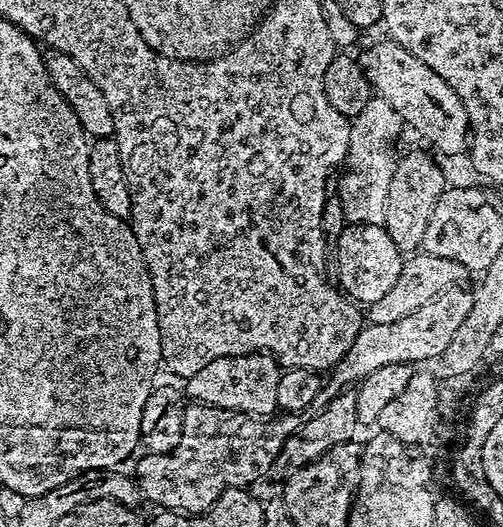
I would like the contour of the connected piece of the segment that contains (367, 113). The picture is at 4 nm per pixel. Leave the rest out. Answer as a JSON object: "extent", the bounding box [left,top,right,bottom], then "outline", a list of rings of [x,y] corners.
{"extent":[338,95,401,224],"outline":[[[373,95],[358,115],[350,120],[350,146],[346,169],[348,173],[340,180],[338,195],[342,202],[344,218],[348,224],[383,224],[386,218],[386,202],[390,194],[390,178],[394,178],[394,170],[398,159],[392,153],[391,140],[400,136],[401,118],[394,112],[390,103],[379,95]]]}

